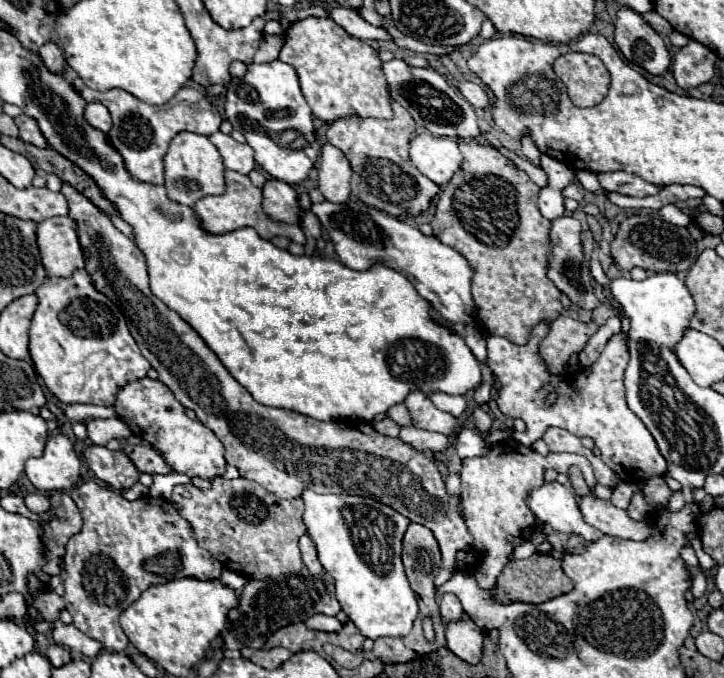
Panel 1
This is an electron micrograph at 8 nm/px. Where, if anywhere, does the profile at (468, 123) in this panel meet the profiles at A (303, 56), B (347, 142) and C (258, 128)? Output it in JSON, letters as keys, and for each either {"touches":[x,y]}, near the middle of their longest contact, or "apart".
{"A":{"touches":[386,82]},"B":{"touches":[407,112]},"C":"apart"}

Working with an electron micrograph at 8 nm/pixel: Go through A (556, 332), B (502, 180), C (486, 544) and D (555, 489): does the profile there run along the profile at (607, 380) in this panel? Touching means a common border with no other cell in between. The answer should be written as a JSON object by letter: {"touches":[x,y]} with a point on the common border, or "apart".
{"A":{"touches":[544,360]},"B":{"touches":[527,339]},"C":{"touches":[522,443]},"D":"apart"}

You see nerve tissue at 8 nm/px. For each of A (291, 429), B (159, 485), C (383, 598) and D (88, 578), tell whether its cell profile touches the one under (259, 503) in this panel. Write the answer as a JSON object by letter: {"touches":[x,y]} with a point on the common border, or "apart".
{"A":{"touches":[268,490]},"B":{"touches":[175,486]},"C":{"touches":[303,513]},"D":{"touches":[194,534]}}

